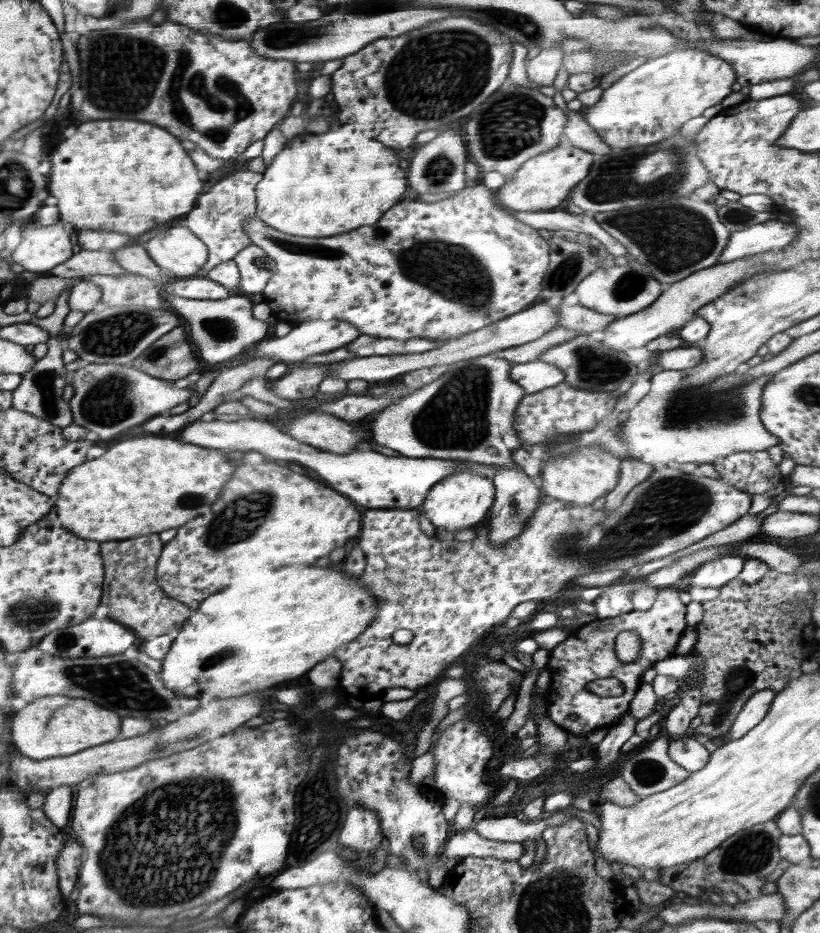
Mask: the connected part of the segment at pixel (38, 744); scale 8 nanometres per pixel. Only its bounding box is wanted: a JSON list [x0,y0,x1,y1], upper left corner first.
[7,695,120,760]

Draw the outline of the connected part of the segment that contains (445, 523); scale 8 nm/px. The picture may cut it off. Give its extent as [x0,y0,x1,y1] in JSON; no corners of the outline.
[421,469,493,533]

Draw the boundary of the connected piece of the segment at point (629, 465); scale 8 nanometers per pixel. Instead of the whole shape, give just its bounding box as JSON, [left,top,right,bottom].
[604,459,654,514]

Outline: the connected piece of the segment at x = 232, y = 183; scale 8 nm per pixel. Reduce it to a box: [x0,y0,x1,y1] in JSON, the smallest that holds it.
[184,170,261,277]

